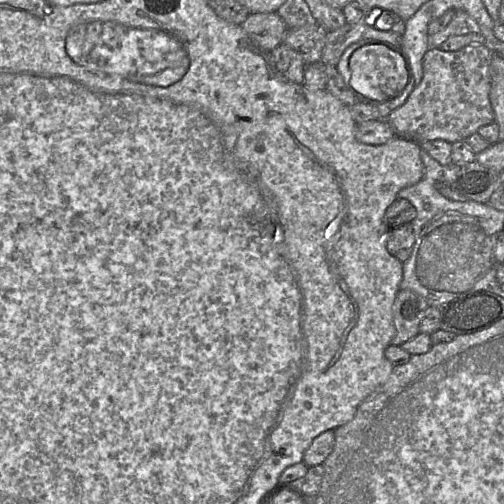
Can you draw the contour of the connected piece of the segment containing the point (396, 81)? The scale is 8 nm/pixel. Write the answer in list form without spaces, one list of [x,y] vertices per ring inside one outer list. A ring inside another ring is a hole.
[[[367,44],[350,57],[350,87],[363,96],[385,102],[401,94],[408,83],[408,71],[403,57],[383,44]]]

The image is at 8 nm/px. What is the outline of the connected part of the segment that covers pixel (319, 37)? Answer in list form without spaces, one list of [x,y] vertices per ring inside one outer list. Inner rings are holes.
[[[318,23],[289,29],[282,44],[300,53],[307,66],[321,60],[327,33]]]

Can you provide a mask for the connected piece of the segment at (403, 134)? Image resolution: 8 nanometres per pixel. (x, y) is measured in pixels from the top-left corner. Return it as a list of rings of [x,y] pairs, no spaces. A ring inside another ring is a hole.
[[[470,44],[457,51],[443,51],[430,46],[423,57],[423,77],[405,103],[393,110],[387,121],[396,137],[417,143],[445,140],[449,143],[463,141],[484,125],[495,120],[490,103],[490,63],[495,52],[485,44]]]

